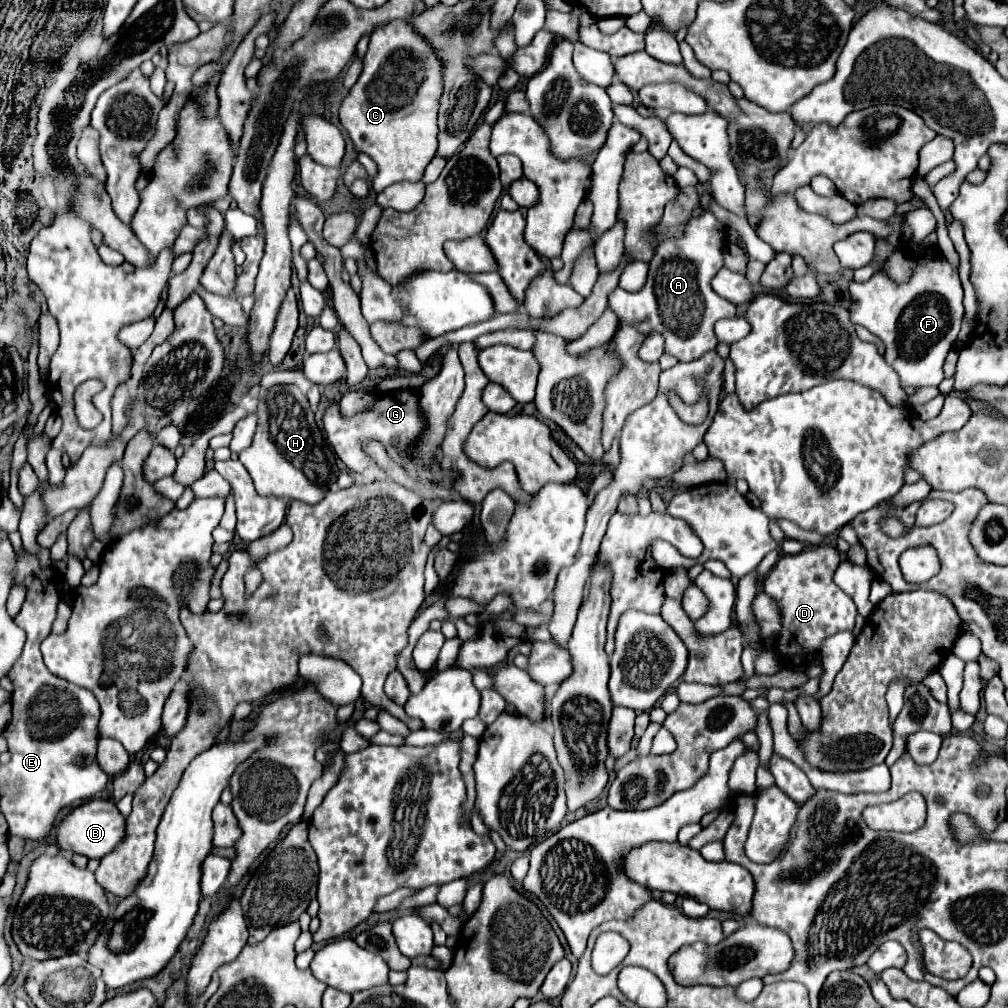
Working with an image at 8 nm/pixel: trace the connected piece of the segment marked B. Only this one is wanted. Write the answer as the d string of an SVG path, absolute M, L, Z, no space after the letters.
M93 799L87 801L75 809L71 809L59 823L57 827L57 847L63 851L79 853L85 857L97 857L101 859L103 855L111 853L115 845L125 837L125 819L117 811L113 801L103 801L103 799Z

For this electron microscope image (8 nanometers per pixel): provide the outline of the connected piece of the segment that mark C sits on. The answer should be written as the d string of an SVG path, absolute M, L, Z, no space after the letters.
M393 19L371 33L369 49L365 53L363 73L359 75L357 83L351 87L349 95L343 99L339 109L339 119L341 119L341 125L347 129L355 149L367 153L377 163L377 175L371 181L371 189L375 193L381 193L393 183L419 181L423 177L425 167L435 157L437 109L439 109L439 97L443 91L441 69L443 65L439 63L437 55L431 51L427 41L409 27L407 21Z

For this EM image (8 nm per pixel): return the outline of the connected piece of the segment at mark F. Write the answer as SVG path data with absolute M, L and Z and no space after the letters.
M925 245L925 255L913 255L913 273L907 283L895 283L887 273L877 273L865 283L851 281L849 293L851 321L863 325L885 343L885 361L897 371L903 385L927 387L943 381L943 363L957 341L963 321L963 287L955 265L951 265L943 255L935 255L933 245Z

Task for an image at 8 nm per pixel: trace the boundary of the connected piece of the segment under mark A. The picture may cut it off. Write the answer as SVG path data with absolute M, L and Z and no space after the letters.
M703 211L701 217L687 223L683 237L667 239L657 247L657 253L649 263L649 279L645 287L637 293L617 287L609 295L609 309L645 337L653 331L661 333L665 337L665 353L679 361L693 361L707 351L713 351L719 343L713 325L719 319L735 317L735 305L711 289L713 275L723 267L725 233L727 227L709 211Z

